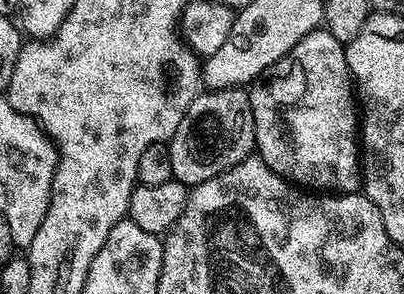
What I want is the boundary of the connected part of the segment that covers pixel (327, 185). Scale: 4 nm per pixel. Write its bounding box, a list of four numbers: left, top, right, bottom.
[249,27,364,195]

